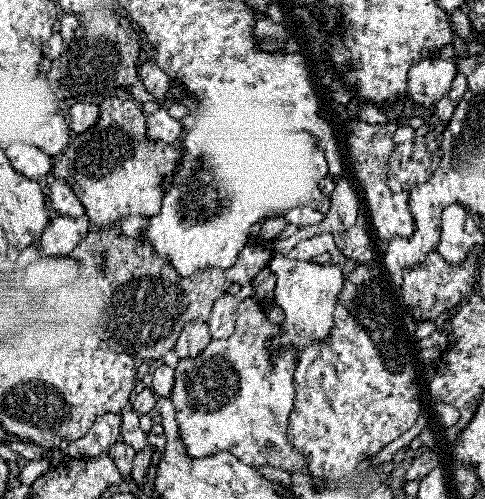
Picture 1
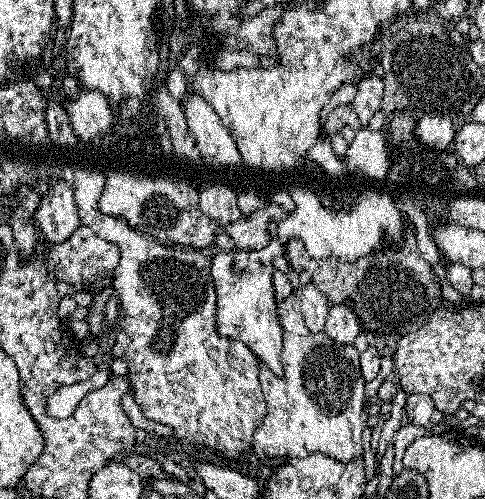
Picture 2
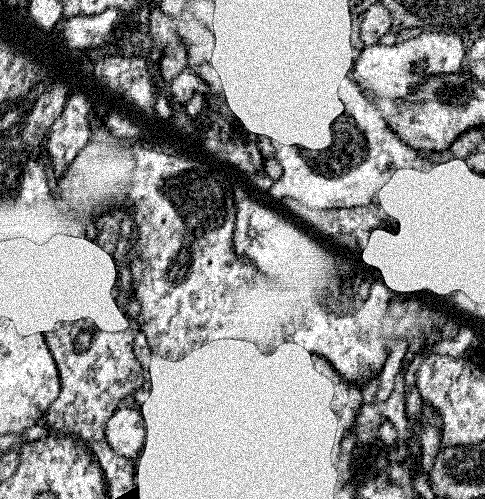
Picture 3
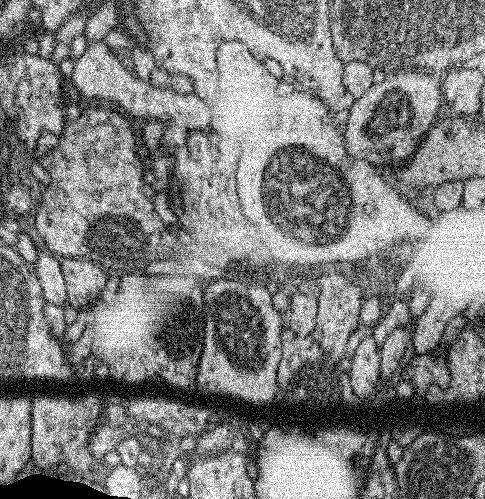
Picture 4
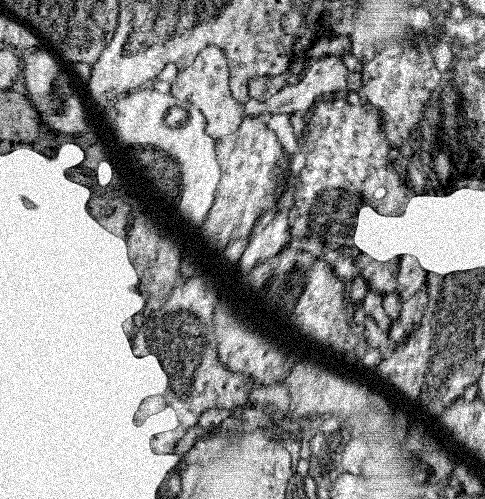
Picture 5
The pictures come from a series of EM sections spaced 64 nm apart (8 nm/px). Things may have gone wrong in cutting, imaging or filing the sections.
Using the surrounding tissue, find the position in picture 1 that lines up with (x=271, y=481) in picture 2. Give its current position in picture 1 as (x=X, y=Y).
(x=290, y=498)

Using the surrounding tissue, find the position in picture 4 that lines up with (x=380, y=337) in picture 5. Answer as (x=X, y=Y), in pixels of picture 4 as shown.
(x=77, y=348)

